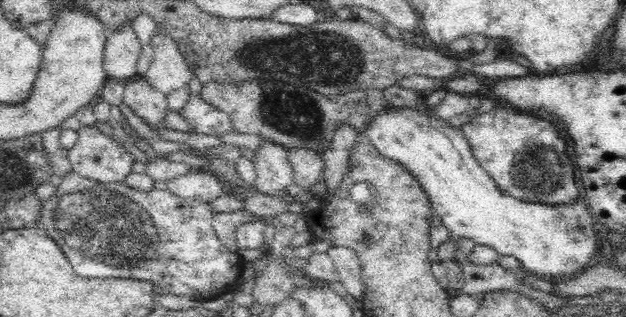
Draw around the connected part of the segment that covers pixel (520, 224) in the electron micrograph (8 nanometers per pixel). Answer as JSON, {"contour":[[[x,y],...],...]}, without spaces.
{"contour":[[[425,106],[418,109],[394,109],[378,113],[371,118],[364,134],[384,158],[396,161],[412,173],[422,185],[432,212],[438,214],[442,224],[455,239],[457,246],[453,261],[465,265],[475,244],[485,244],[495,248],[499,256],[514,256],[519,260],[520,270],[551,282],[570,280],[576,274],[595,262],[597,255],[594,223],[584,198],[576,198],[566,204],[546,204],[520,200],[506,194],[476,160],[465,135],[459,128],[452,128],[447,121],[436,119]]]}

